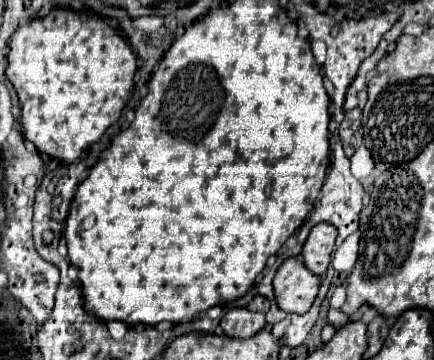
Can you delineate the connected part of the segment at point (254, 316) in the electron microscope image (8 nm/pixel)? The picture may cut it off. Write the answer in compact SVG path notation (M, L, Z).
M231 309L223 319L221 319L221 329L229 337L237 339L247 339L259 333L267 325L263 313L253 313L249 309Z

